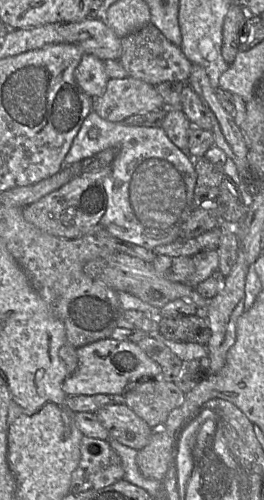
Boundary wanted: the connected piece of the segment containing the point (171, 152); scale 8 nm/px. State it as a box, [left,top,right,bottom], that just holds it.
[64,110,195,251]

